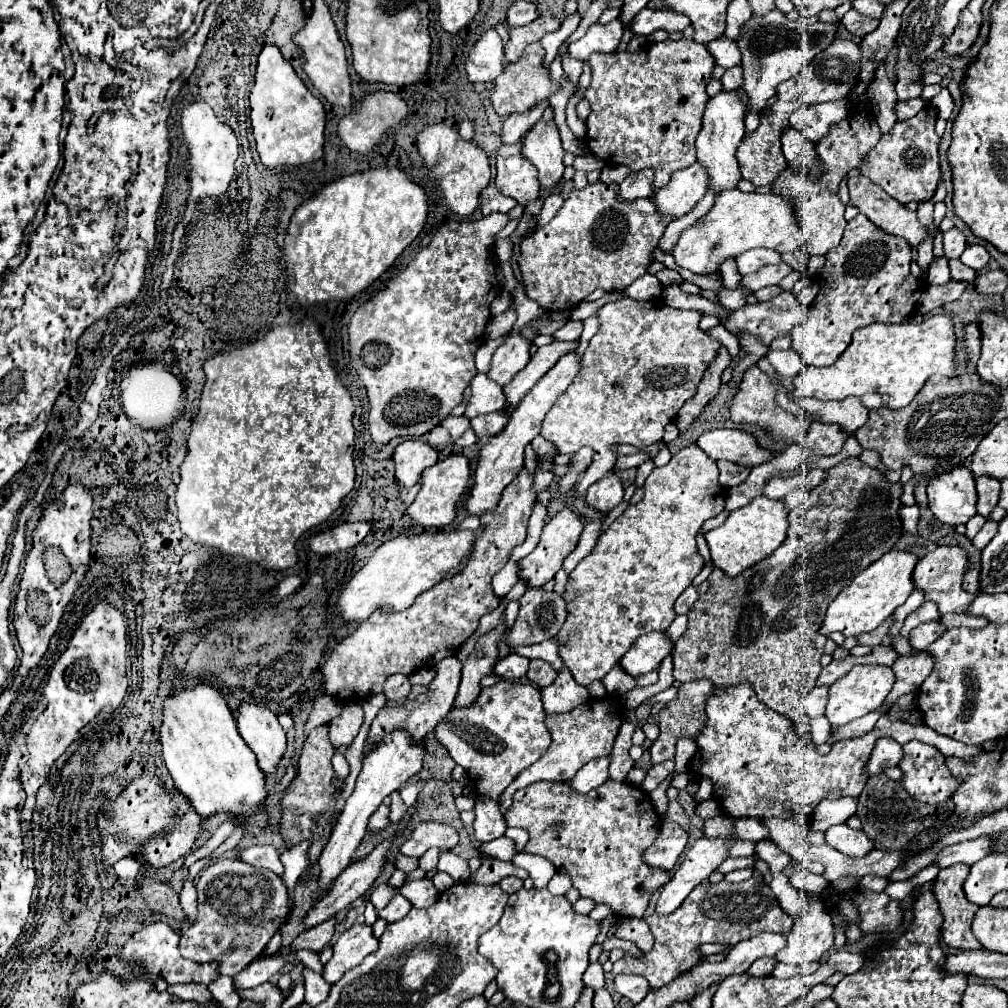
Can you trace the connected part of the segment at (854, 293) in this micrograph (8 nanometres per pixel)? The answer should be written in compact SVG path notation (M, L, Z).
M857 214L855 218L851 218L845 226L841 244L833 248L829 254L825 254L819 296L815 298L815 302L807 306L805 320L797 328L793 328L793 334L791 334L793 348L801 354L803 362L807 366L831 366L845 352L845 348L851 342L851 334L857 328L869 326L873 322L899 324L911 318L911 314L917 312L917 300L921 296L923 282L911 274L909 264L911 264L911 246L903 238L883 232L863 214Z

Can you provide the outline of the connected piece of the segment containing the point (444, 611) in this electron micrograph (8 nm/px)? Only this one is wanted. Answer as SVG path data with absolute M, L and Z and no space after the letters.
M523 468L515 480L505 486L505 492L501 492L497 510L481 516L485 530L475 540L473 552L457 576L445 578L431 590L419 594L415 602L401 612L393 612L393 608L377 608L353 634L333 648L323 666L325 694L331 694L341 704L365 702L369 696L383 692L387 676L397 672L413 674L423 666L453 656L475 632L479 618L499 606L499 598L491 590L491 578L507 564L511 550L525 540L533 504L533 474Z

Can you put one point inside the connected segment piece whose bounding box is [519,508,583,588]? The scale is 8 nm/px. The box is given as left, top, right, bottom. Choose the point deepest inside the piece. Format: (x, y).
(560, 534)

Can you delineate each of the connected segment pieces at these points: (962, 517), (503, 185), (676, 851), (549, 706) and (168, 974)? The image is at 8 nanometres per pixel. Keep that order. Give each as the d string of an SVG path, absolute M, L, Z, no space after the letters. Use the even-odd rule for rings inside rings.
M957 468L939 476L927 486L929 510L941 524L967 524L977 514L977 492L973 474L967 468Z
M503 144L497 150L497 174L493 178L501 194L517 200L519 206L525 206L529 200L539 196L537 172L529 160L521 154L521 144Z
M663 822L657 840L643 852L643 858L649 866L671 870L679 860L689 834L675 822Z
M563 668L563 672L557 676L557 680L551 686L547 686L545 690L541 690L541 694L543 694L543 706L545 706L547 716L569 712L569 710L585 704L591 698L589 690L579 686L567 668Z
M155 922L151 926L145 926L141 932L137 932L125 944L123 954L133 960L131 974L133 974L133 966L139 964L147 976L161 976L161 978L167 980L167 984L177 984L177 982L209 984L211 980L215 980L219 976L217 962L213 962L213 964L197 964L193 960L185 960L179 954L179 934L169 924L163 924L163 922Z

